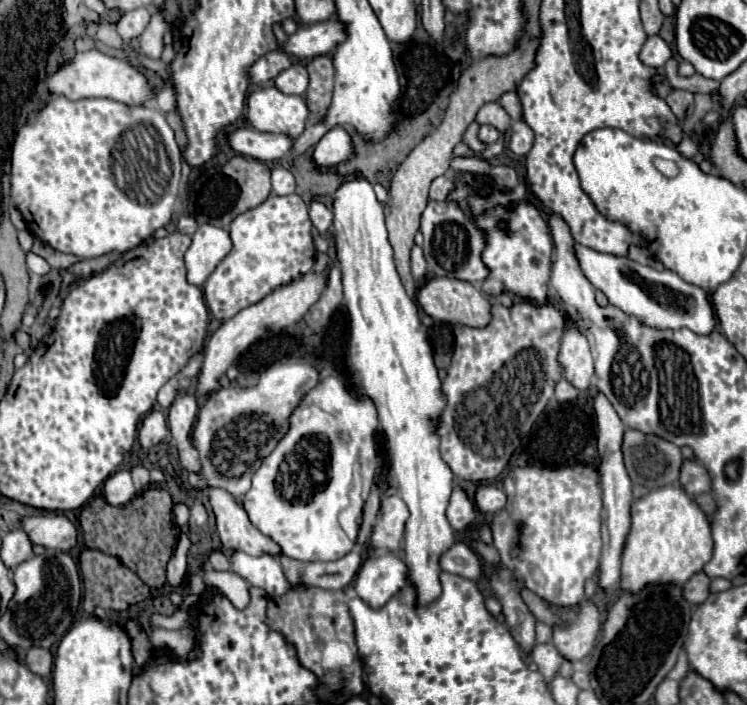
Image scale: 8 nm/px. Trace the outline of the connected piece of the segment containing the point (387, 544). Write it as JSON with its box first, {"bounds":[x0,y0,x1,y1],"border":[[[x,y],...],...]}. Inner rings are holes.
{"bounds":[371,494,409,550],"border":[[[397,494],[385,496],[381,500],[381,508],[377,514],[377,524],[373,528],[371,546],[397,550],[403,540],[407,518],[409,518],[409,510],[399,496]]]}

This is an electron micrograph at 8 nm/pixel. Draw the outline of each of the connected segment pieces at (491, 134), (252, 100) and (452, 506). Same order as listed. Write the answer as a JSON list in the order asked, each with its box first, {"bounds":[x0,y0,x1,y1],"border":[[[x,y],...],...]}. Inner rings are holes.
[{"bounds":[477,124,501,144],"border":[[[483,124],[483,126],[479,126],[477,136],[479,136],[479,140],[481,140],[483,144],[493,144],[493,142],[497,142],[497,140],[499,140],[499,136],[501,136],[501,134],[499,134],[499,130],[497,130],[497,128]]]},{"bounds":[247,86,309,138],"border":[[[277,86],[259,88],[247,98],[247,120],[259,132],[277,132],[297,138],[307,122],[309,110],[303,96],[283,94]]]},{"bounds":[447,486,475,530],"border":[[[455,486],[453,494],[451,494],[451,500],[449,500],[449,506],[447,506],[449,524],[455,530],[463,530],[463,528],[467,528],[471,524],[473,518],[475,518],[473,502],[469,500],[469,496],[459,486]]]}]

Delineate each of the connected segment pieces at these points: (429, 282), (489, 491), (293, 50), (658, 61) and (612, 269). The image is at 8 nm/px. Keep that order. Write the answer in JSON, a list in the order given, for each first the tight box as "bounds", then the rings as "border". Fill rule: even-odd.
[{"bounds":[417,278,491,328],"border":[[[427,278],[421,288],[417,290],[417,304],[423,308],[427,316],[439,322],[451,322],[451,324],[463,324],[463,326],[473,326],[481,328],[489,322],[491,314],[491,302],[487,296],[483,296],[473,284],[469,282],[459,282],[457,278]]]},{"bounds":[475,484,505,514],"border":[[[485,484],[485,486],[479,486],[477,492],[475,492],[475,506],[479,512],[483,514],[495,514],[497,510],[501,510],[505,506],[505,492],[499,490],[497,486],[491,486],[491,484]]]},{"bounds":[281,16,347,60],"border":[[[333,16],[327,22],[301,26],[295,34],[289,36],[285,48],[281,50],[301,60],[311,60],[317,58],[319,54],[331,54],[345,38],[347,28],[343,26],[343,22],[339,22],[337,16]]]},{"bounds":[639,36,671,68],"border":[[[649,36],[647,42],[641,48],[639,58],[641,58],[643,64],[659,68],[659,66],[663,66],[671,58],[671,48],[669,48],[669,44],[661,36]]]},{"bounds":[573,244,715,334],"border":[[[573,244],[575,256],[579,260],[579,266],[583,274],[589,278],[589,282],[603,290],[609,302],[617,308],[621,308],[625,314],[637,316],[643,324],[655,326],[659,330],[663,328],[689,328],[697,334],[709,334],[715,328],[715,314],[709,302],[709,294],[685,282],[675,274],[673,270],[655,270],[651,266],[641,266],[633,262],[631,258],[619,258],[611,254],[601,254],[591,248],[585,248],[581,244]]]}]

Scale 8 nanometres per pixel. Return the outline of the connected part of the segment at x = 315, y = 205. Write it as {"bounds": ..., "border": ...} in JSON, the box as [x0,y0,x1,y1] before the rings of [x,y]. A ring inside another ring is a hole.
{"bounds":[309,202,333,236],"border":[[[311,202],[311,206],[309,206],[309,216],[311,216],[313,226],[315,226],[323,236],[329,236],[331,222],[333,222],[333,212],[327,210],[321,202]]]}

